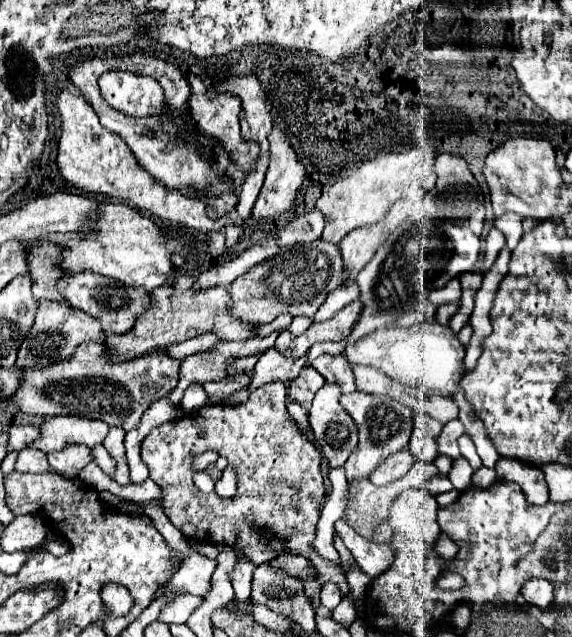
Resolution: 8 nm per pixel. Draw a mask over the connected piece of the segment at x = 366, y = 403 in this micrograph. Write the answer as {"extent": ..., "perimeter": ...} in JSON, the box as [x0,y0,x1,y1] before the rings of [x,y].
{"extent":[339,392,413,484],"perimeter":[[[351,392],[351,394],[341,394],[339,402],[349,412],[349,416],[355,420],[355,424],[359,428],[359,446],[345,462],[345,474],[351,484],[351,482],[357,482],[359,478],[369,478],[369,474],[379,464],[383,464],[385,458],[407,448],[407,442],[409,442],[409,436],[413,430],[413,416],[407,406],[403,406],[401,402],[397,402],[389,396]]]}

